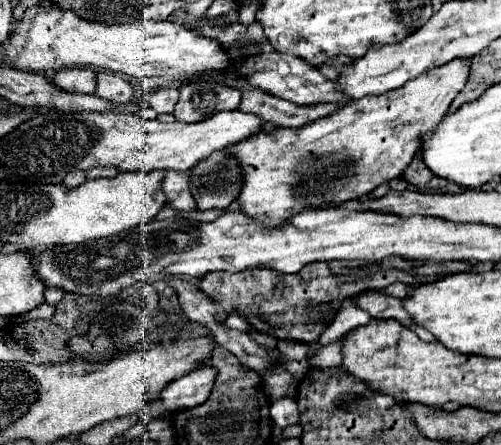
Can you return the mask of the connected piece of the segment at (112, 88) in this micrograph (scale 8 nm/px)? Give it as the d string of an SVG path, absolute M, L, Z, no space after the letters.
M99 70L95 96L115 102L115 104L125 104L135 96L135 92L133 92L133 86L121 74L115 74L109 70Z

